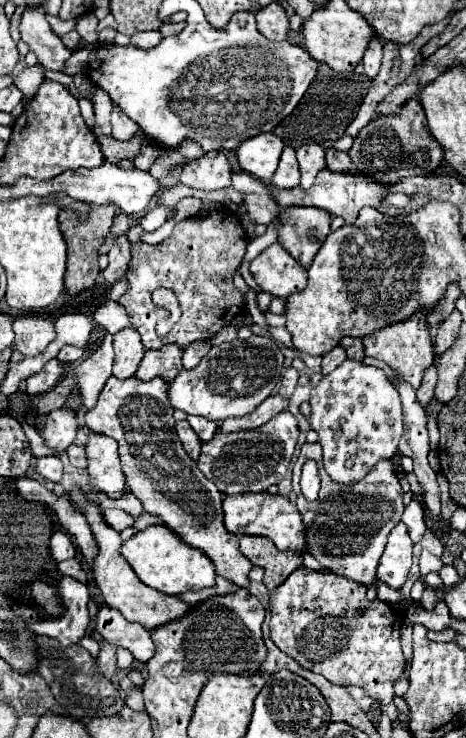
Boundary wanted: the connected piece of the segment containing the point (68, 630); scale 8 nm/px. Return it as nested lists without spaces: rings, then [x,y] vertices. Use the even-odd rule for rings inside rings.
[[[64,576],[58,582],[58,594],[66,606],[66,614],[60,616],[60,620],[41,620],[28,624],[28,628],[37,634],[58,640],[64,646],[72,646],[84,638],[86,626],[90,622],[86,608],[90,600],[88,588],[78,580]]]

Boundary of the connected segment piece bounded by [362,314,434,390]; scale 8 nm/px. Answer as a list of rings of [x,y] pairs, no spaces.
[[[418,314],[408,322],[398,322],[398,324],[386,326],[386,328],[370,334],[370,336],[364,336],[362,342],[364,342],[366,356],[384,360],[392,370],[398,372],[398,376],[402,380],[412,384],[414,390],[420,386],[424,370],[430,368],[430,364],[434,364],[432,340],[430,340],[430,330],[426,326],[426,316],[424,314]]]

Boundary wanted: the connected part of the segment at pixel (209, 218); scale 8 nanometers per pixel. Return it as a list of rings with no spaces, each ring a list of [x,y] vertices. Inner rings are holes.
[[[212,210],[206,216],[180,220],[170,238],[158,246],[136,242],[132,244],[132,262],[126,274],[128,288],[118,298],[140,332],[146,350],[158,350],[166,344],[178,344],[182,350],[196,340],[210,340],[222,326],[228,326],[246,306],[244,294],[234,286],[232,274],[240,266],[248,246],[246,230],[238,216],[230,210]],[[156,288],[168,288],[176,294],[182,317],[168,332],[166,338],[156,336],[156,322],[152,316],[150,294]]]

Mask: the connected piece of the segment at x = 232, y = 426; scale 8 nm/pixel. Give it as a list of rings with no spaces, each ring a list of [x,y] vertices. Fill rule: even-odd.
[[[274,394],[274,396],[266,398],[252,414],[244,416],[244,418],[230,418],[230,420],[226,420],[226,422],[218,428],[218,432],[228,434],[228,432],[238,432],[238,430],[258,428],[258,426],[266,424],[272,416],[288,410],[288,406],[290,406],[290,400],[288,400],[288,398],[284,398],[284,396],[280,396],[280,394]]]

